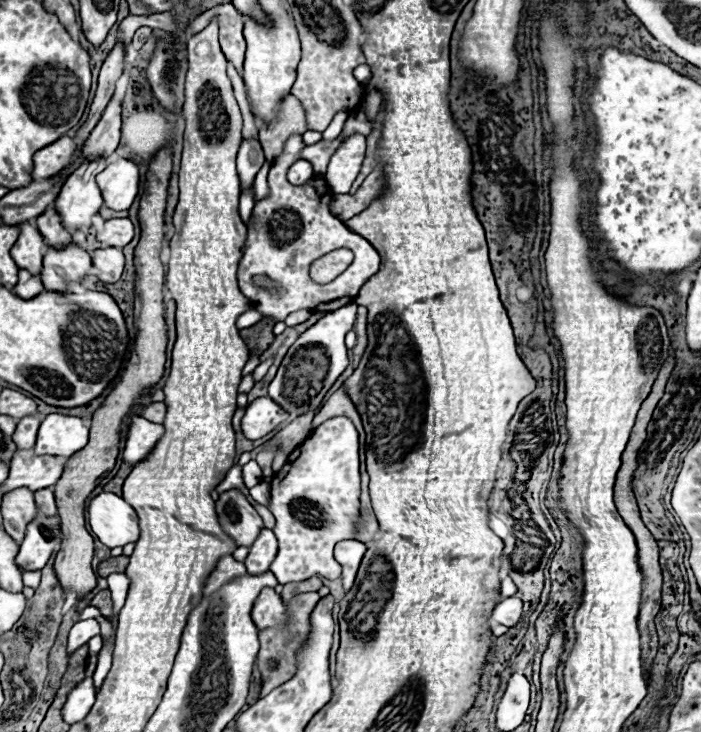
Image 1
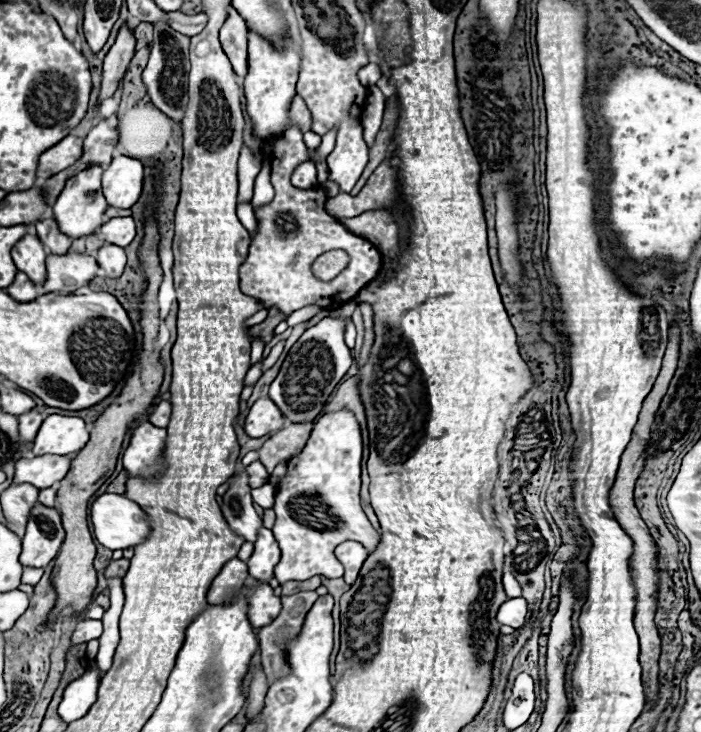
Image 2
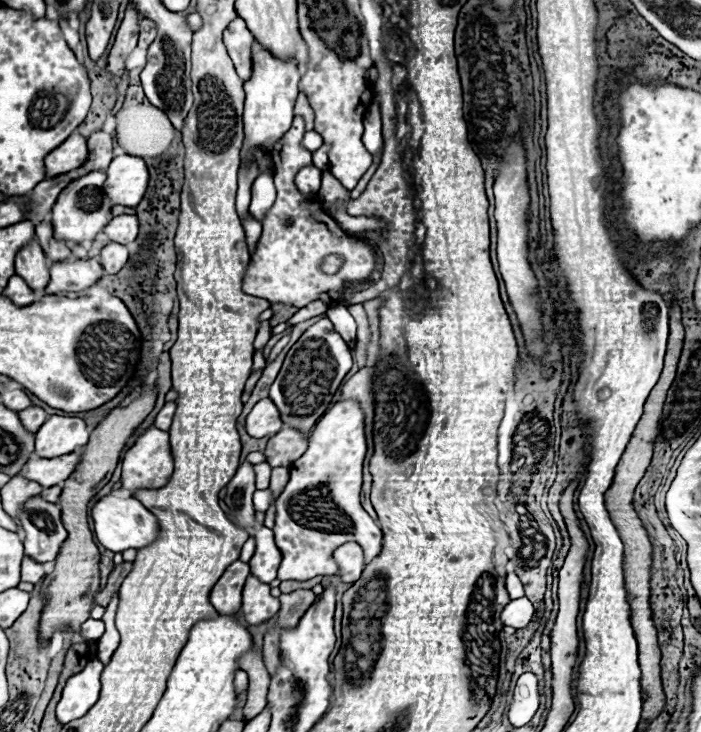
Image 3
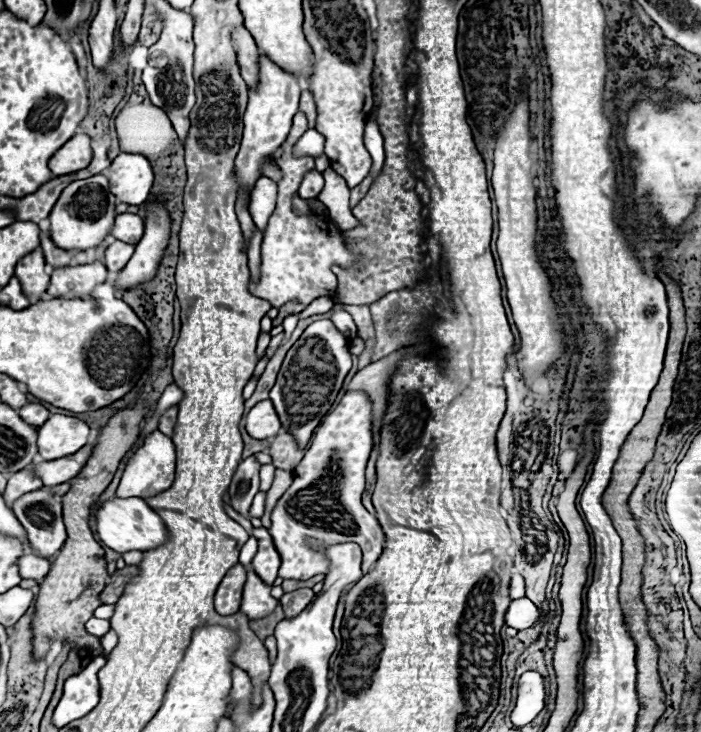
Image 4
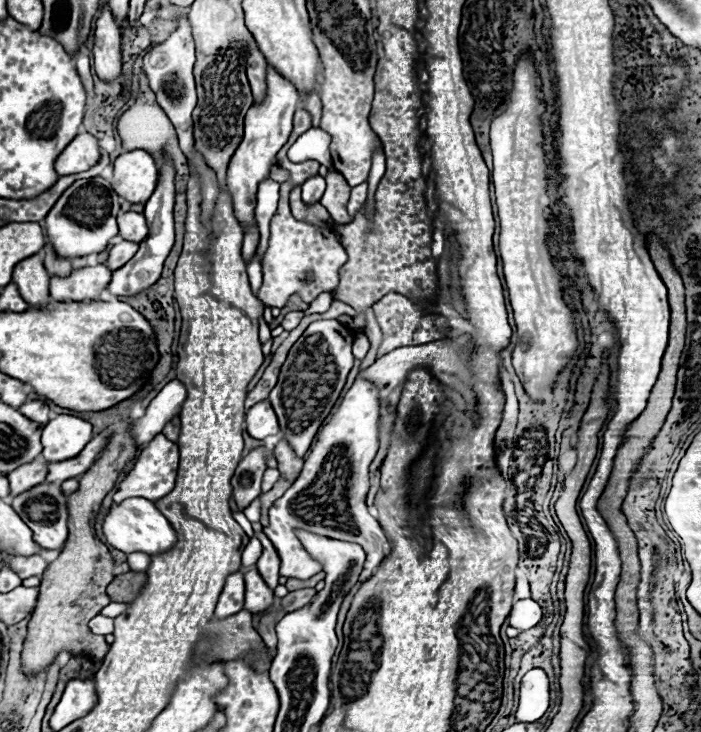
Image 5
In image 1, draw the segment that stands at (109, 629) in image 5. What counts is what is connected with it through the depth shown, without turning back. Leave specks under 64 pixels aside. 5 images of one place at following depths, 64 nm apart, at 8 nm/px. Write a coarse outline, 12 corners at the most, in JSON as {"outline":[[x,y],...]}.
{"outline":[[94,618],[76,622],[68,636],[68,656],[100,634]]}

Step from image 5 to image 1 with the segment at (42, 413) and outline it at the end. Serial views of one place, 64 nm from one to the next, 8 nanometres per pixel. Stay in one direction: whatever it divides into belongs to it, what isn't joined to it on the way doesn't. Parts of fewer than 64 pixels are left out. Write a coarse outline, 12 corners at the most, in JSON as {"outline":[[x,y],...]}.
{"outline":[[26,416],[12,436],[18,450],[34,448],[40,420]]}

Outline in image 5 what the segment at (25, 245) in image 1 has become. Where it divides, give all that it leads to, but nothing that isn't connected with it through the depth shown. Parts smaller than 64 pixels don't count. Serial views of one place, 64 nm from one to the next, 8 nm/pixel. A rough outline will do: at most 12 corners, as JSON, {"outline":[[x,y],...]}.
{"outline":[[40,254],[16,264],[12,280],[30,306],[48,302]]}

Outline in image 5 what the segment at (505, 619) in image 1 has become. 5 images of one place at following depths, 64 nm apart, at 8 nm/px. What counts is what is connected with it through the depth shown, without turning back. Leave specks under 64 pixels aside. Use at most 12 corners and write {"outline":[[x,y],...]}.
{"outline":[[532,598],[516,600],[508,624],[530,630],[542,618],[542,608]]}

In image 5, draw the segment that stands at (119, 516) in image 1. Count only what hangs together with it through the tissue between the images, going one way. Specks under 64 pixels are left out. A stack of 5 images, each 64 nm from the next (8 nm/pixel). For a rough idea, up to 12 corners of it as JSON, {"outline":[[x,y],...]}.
{"outline":[[146,498],[112,504],[102,518],[108,546],[158,554],[176,532]]}

